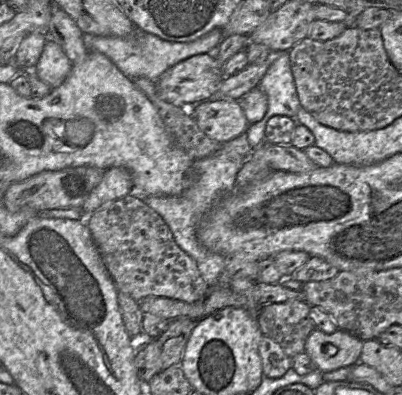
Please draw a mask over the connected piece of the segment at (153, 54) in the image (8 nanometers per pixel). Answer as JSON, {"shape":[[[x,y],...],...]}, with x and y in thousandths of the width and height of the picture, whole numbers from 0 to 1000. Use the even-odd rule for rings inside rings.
{"shape":[[[550,68],[535,71],[475,106],[428,106],[405,101],[388,89],[341,71],[306,94],[206,86],[206,99],[221,129],[246,132],[266,142],[316,195],[326,200],[363,195],[376,203],[393,203],[410,180],[458,149],[502,134],[527,137],[555,99],[555,78]]]}

